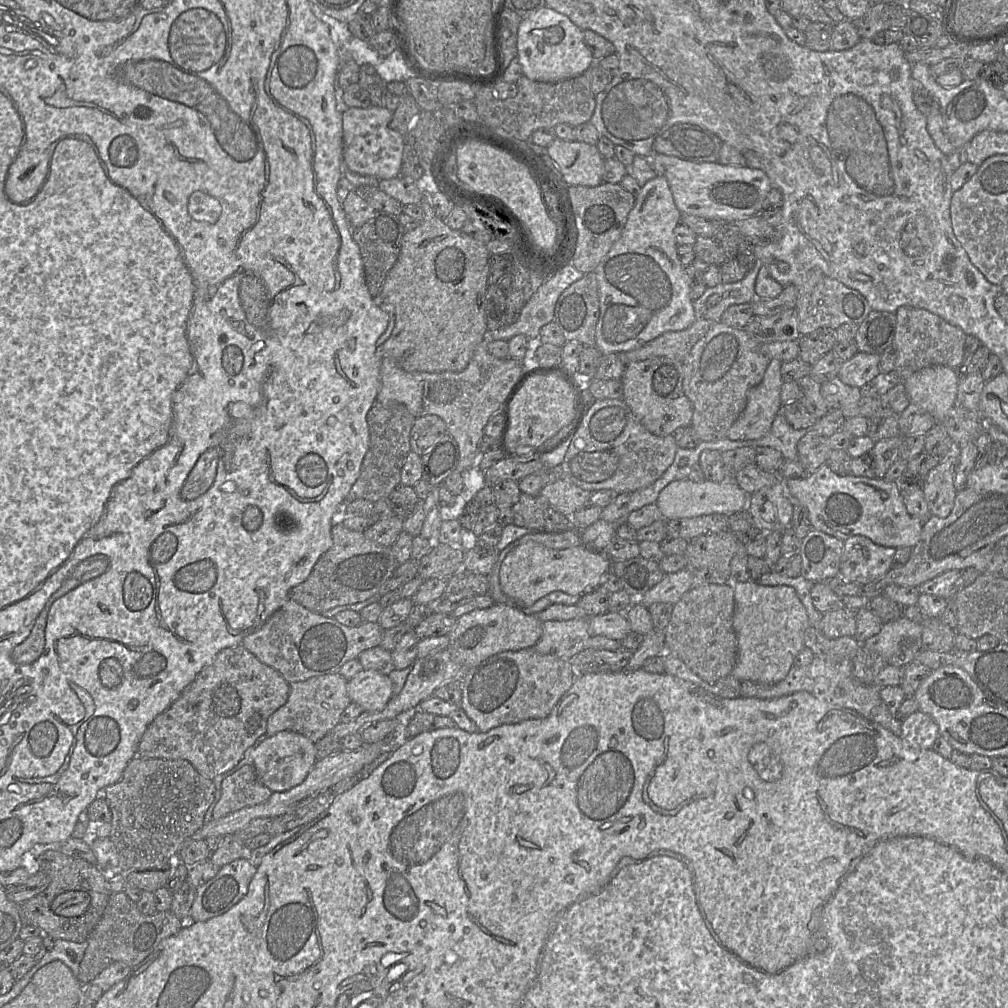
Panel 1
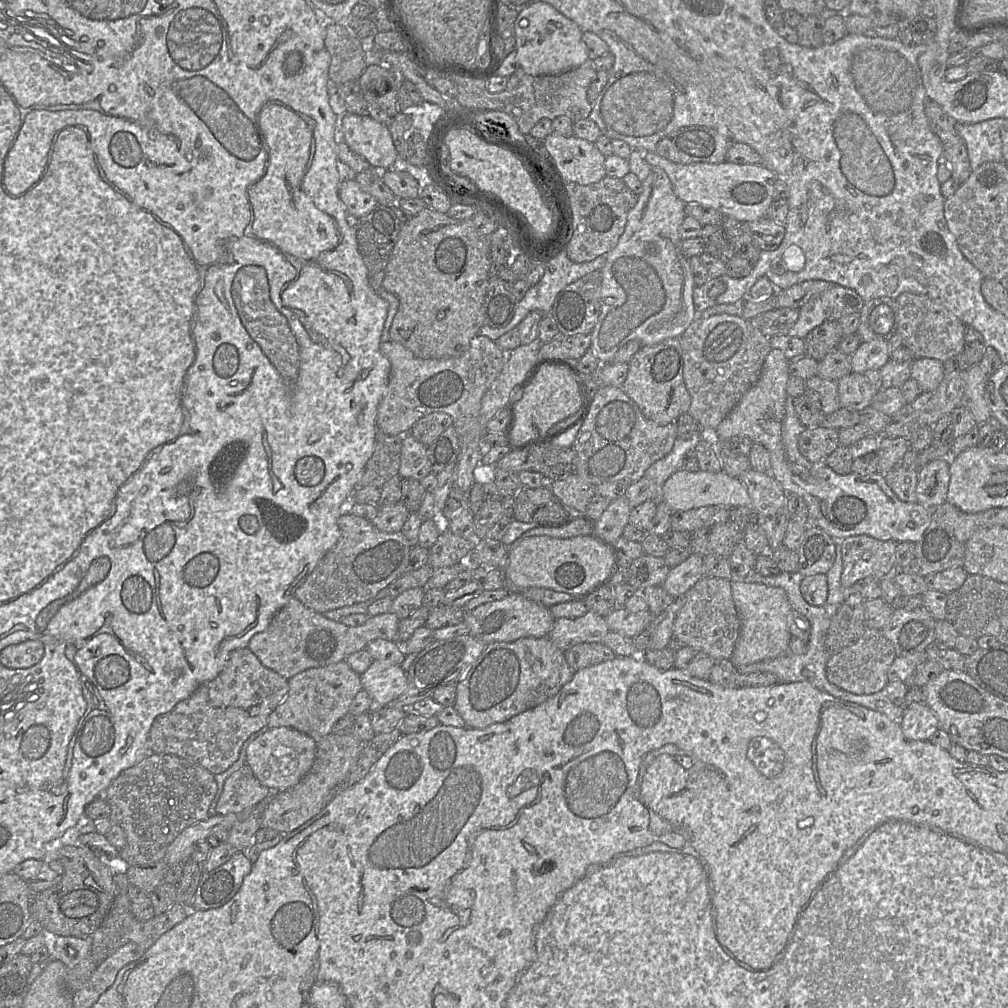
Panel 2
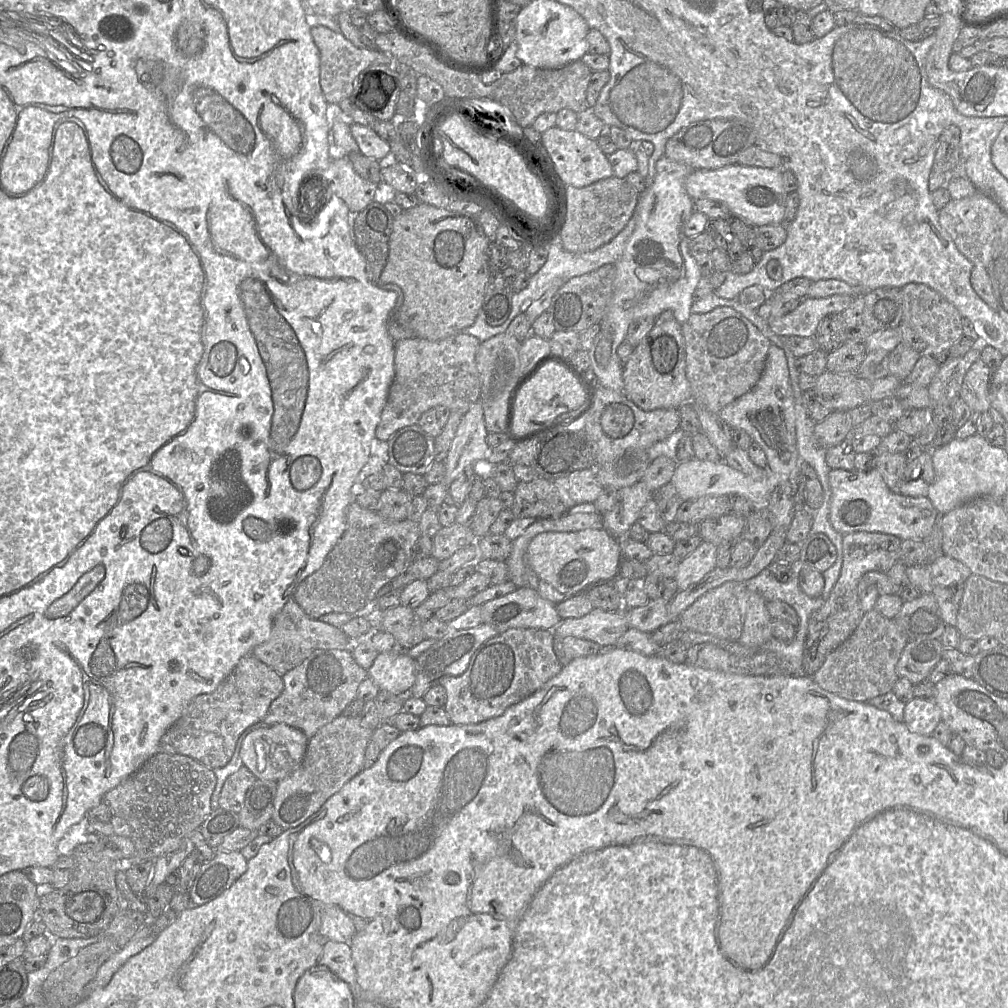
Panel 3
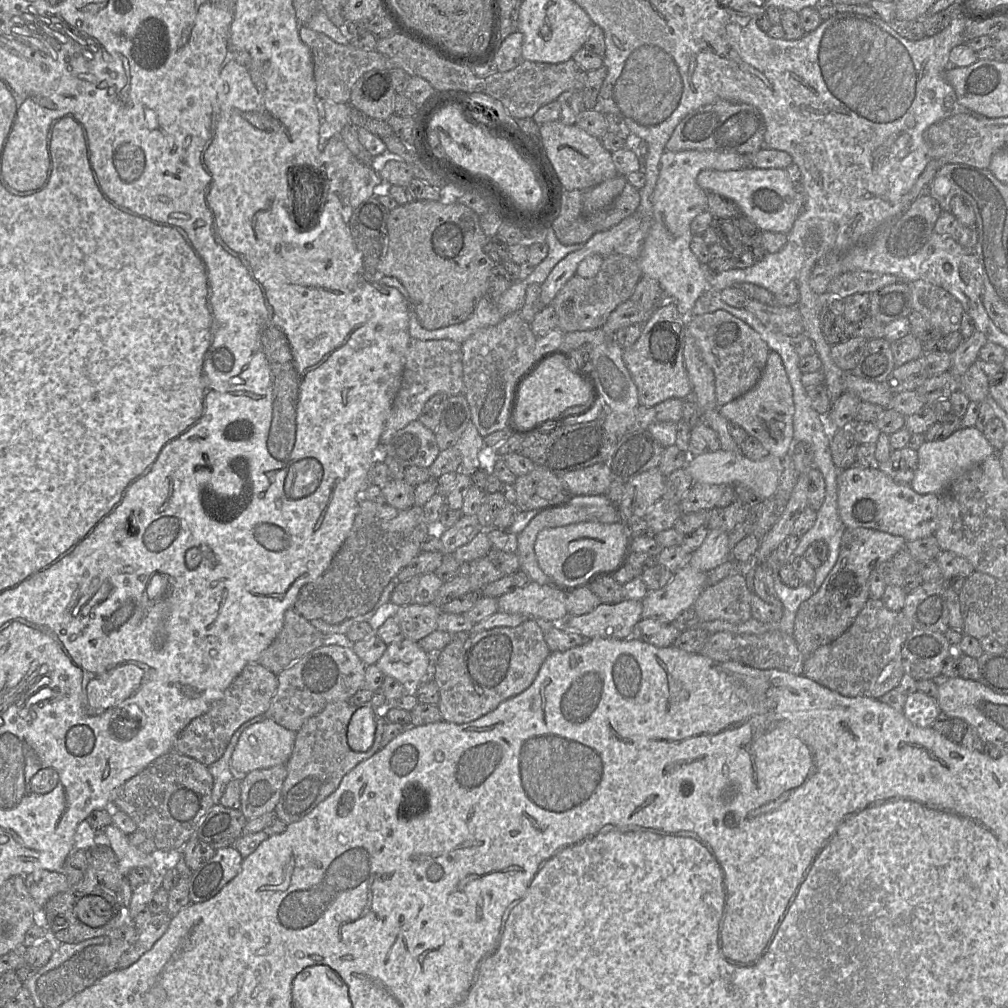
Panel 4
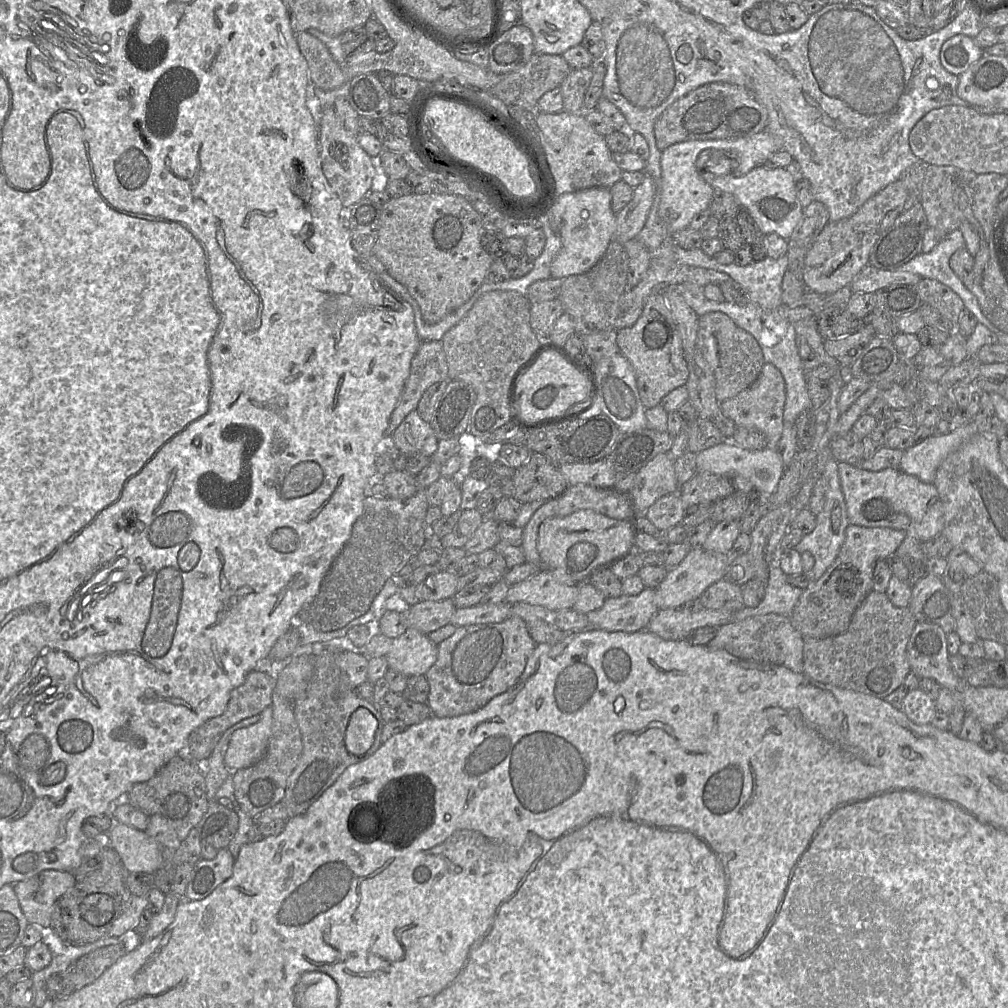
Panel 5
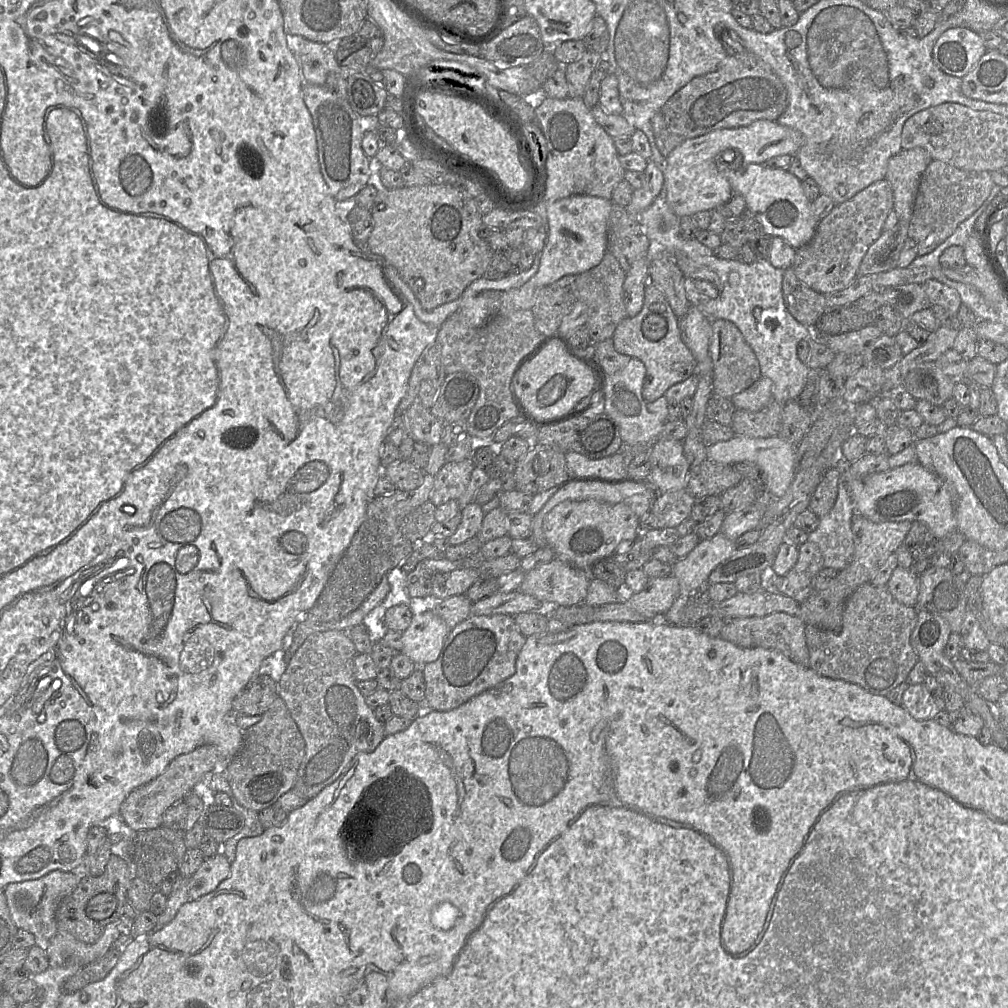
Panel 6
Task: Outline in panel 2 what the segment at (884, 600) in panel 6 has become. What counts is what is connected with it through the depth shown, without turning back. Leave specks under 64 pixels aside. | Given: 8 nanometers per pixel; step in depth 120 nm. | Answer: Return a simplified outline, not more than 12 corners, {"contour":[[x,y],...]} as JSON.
{"contour":[[882,630],[831,655],[827,679],[854,694],[888,684],[896,658]]}

